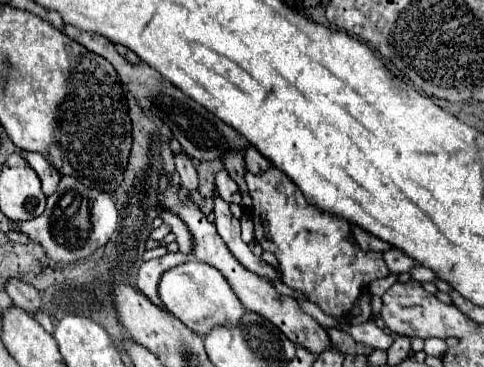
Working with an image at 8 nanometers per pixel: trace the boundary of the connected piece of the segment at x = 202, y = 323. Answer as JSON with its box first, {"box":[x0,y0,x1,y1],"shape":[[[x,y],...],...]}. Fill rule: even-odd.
{"box":[159,260,247,336],"shape":[[[187,260],[181,266],[167,270],[159,282],[159,296],[167,312],[171,312],[185,326],[189,326],[189,330],[195,330],[201,336],[209,334],[213,326],[225,326],[225,328],[239,326],[243,314],[247,312],[241,300],[231,290],[225,276],[221,276],[221,272],[215,270],[213,266],[199,260]]]}

